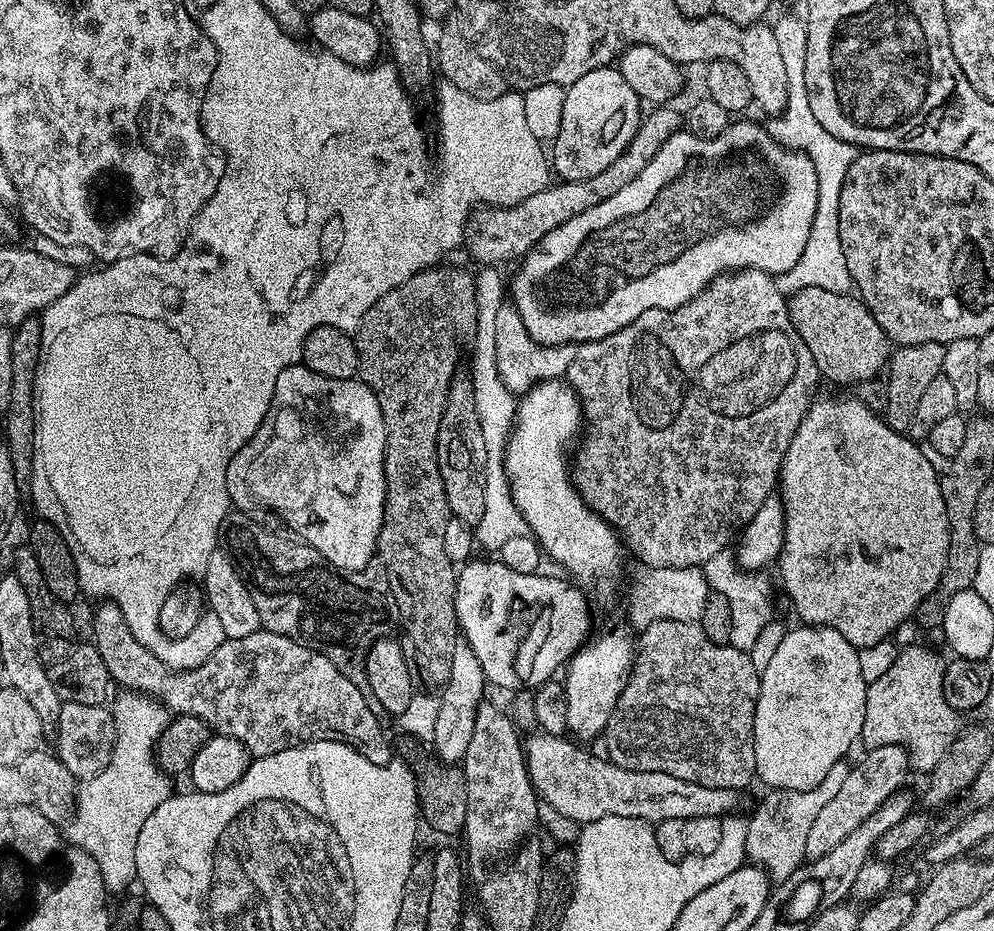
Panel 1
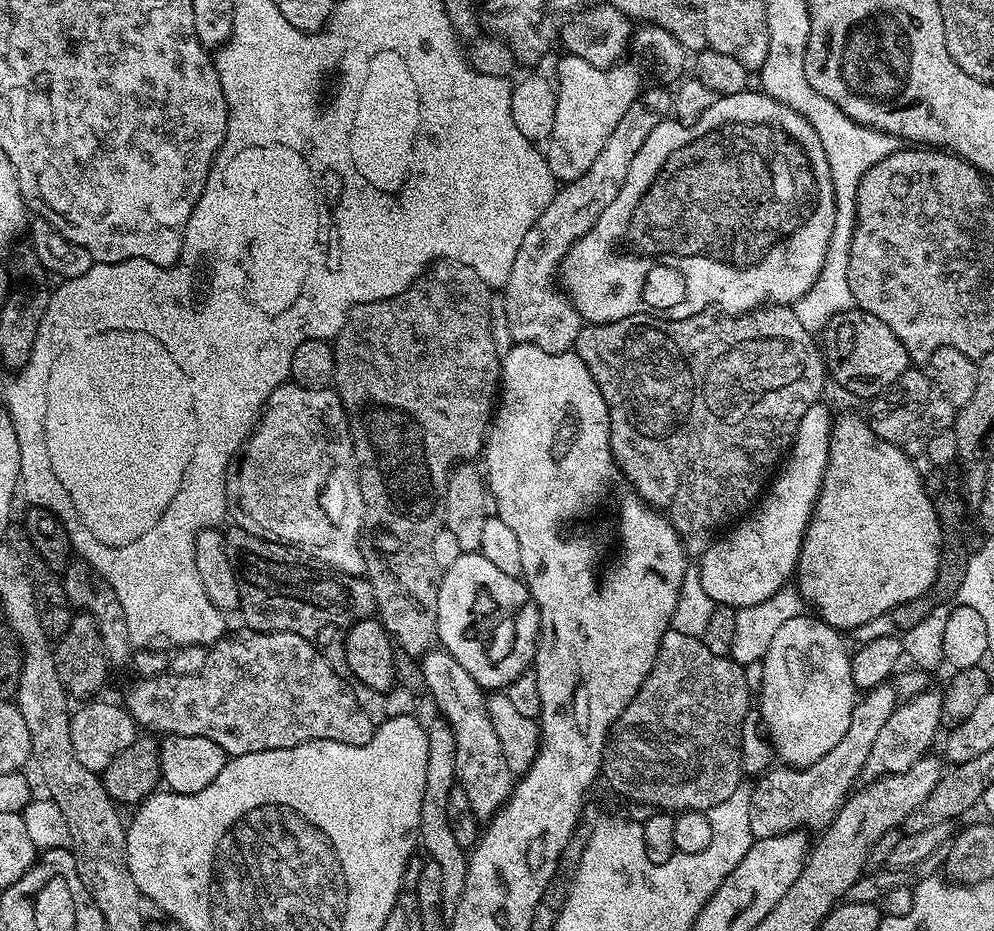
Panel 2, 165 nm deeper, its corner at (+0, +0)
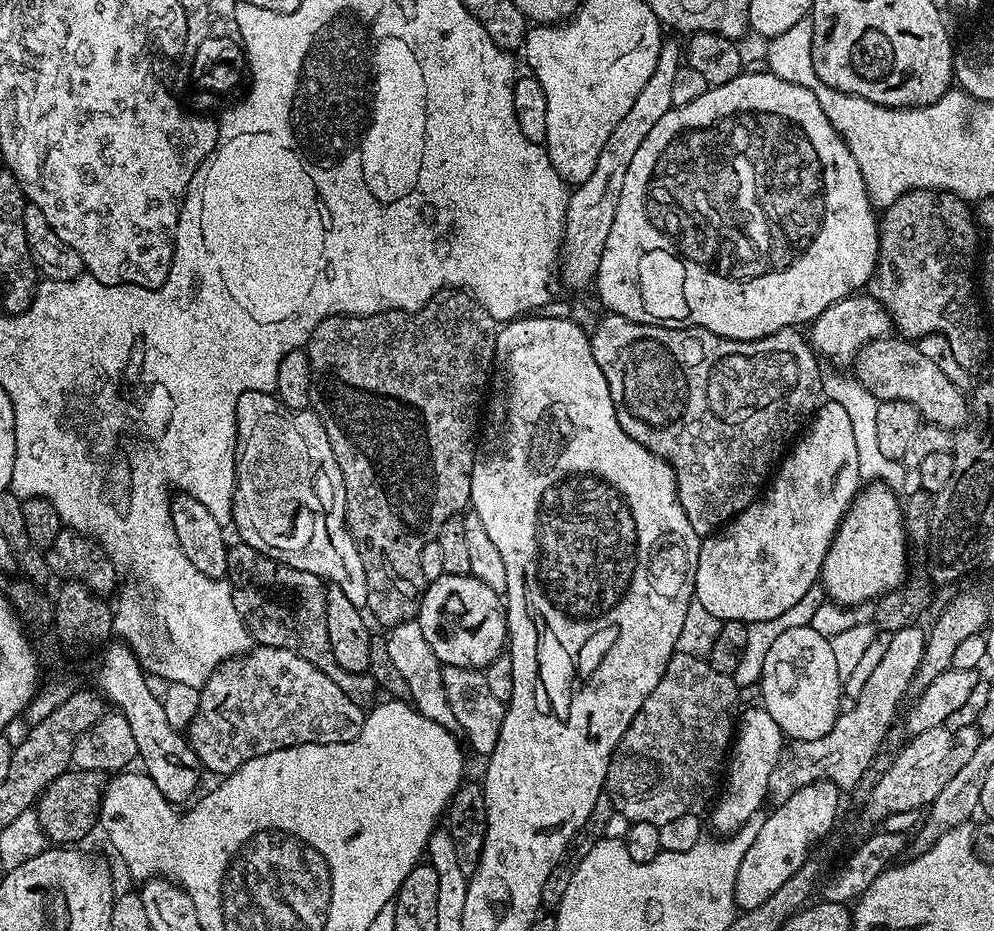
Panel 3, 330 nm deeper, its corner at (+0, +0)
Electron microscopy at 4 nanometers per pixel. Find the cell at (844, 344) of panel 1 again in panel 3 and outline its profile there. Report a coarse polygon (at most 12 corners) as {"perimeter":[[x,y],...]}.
{"perimeter":[[871,340],[855,379],[879,401],[910,402],[949,430],[970,419],[954,386],[919,343]]}

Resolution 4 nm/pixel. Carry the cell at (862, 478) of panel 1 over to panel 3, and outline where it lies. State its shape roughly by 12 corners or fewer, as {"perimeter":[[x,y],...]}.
{"perimeter":[[865,483],[820,567],[834,604],[904,583],[905,509]]}

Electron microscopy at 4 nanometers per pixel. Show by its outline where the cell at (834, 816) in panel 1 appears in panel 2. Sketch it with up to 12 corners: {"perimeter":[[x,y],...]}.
{"perimeter":[[944,697],[897,703],[860,771],[871,782],[910,770],[942,728]]}

